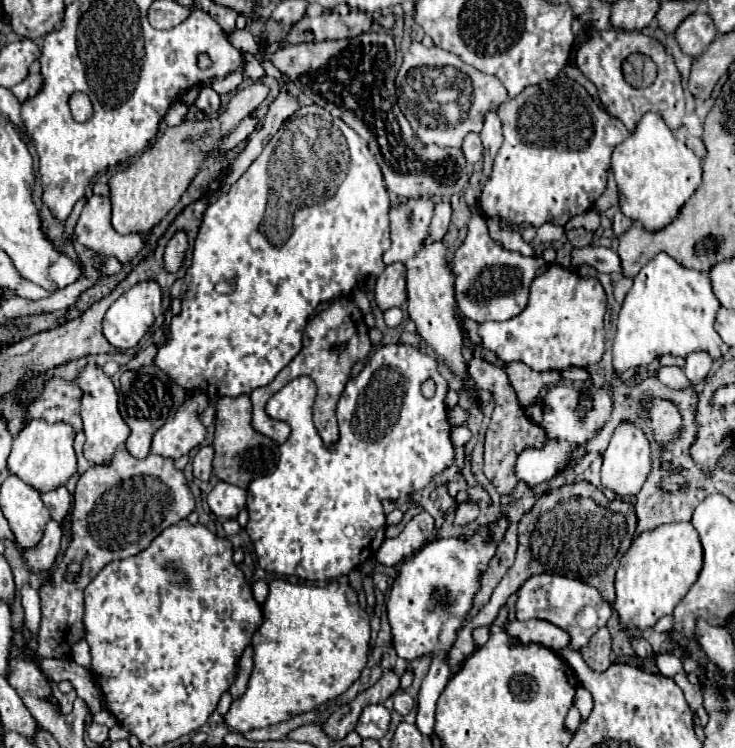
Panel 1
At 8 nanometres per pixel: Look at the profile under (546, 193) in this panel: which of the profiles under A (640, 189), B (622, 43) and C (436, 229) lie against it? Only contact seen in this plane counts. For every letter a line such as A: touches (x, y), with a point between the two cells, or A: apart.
A: touches (615, 147)
B: touches (619, 120)
C: apart

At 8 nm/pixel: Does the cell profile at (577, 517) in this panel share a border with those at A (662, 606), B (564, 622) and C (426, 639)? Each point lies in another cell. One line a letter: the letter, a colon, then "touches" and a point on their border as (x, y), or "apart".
A: touches (617, 569)
B: touches (571, 578)
C: touches (453, 643)

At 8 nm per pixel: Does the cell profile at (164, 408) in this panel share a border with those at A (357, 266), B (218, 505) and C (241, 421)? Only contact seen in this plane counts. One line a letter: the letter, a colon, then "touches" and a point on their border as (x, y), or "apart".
A: touches (171, 379)
B: apart
C: apart

